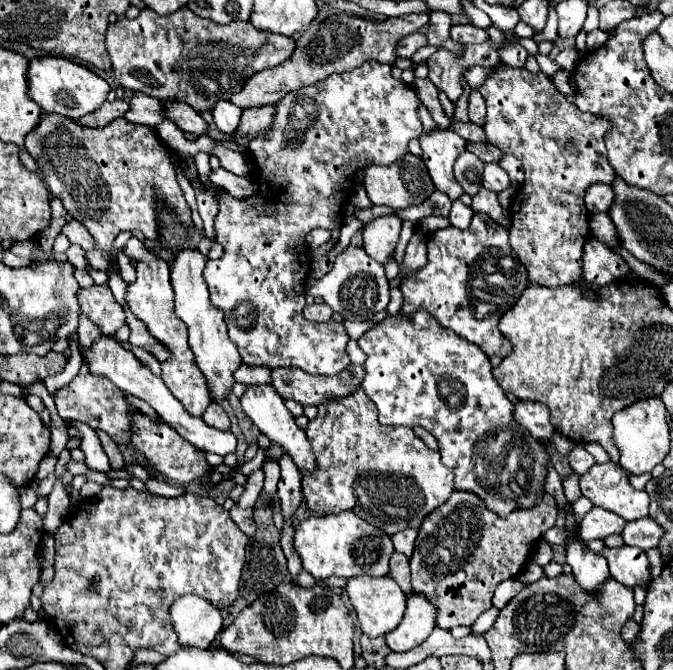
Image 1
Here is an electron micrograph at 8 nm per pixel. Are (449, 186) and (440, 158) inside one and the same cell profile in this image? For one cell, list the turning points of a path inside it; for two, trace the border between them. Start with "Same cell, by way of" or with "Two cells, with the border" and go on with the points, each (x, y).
Same cell, by way of (441, 178)

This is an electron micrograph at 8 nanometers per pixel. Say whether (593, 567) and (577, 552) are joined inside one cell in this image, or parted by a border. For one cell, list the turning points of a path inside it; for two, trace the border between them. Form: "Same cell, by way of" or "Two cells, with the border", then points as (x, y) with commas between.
Same cell, by way of (581, 563)

